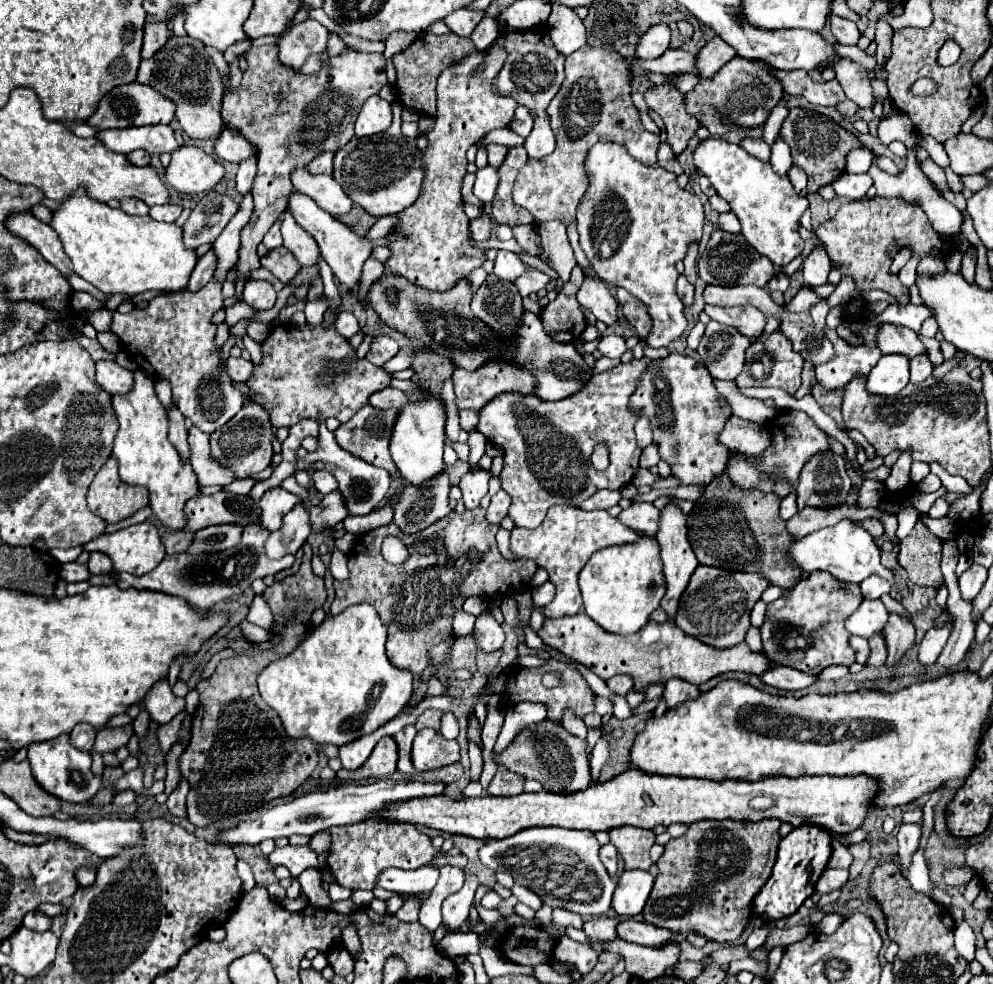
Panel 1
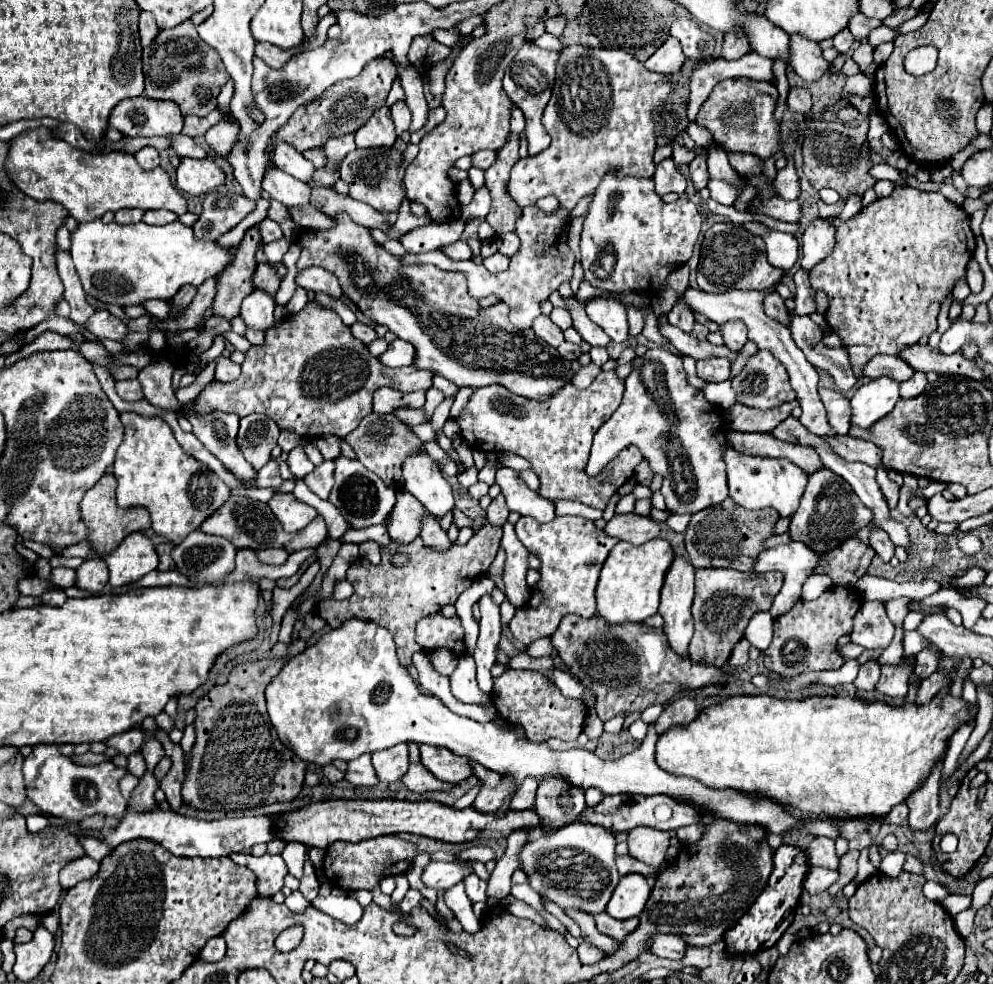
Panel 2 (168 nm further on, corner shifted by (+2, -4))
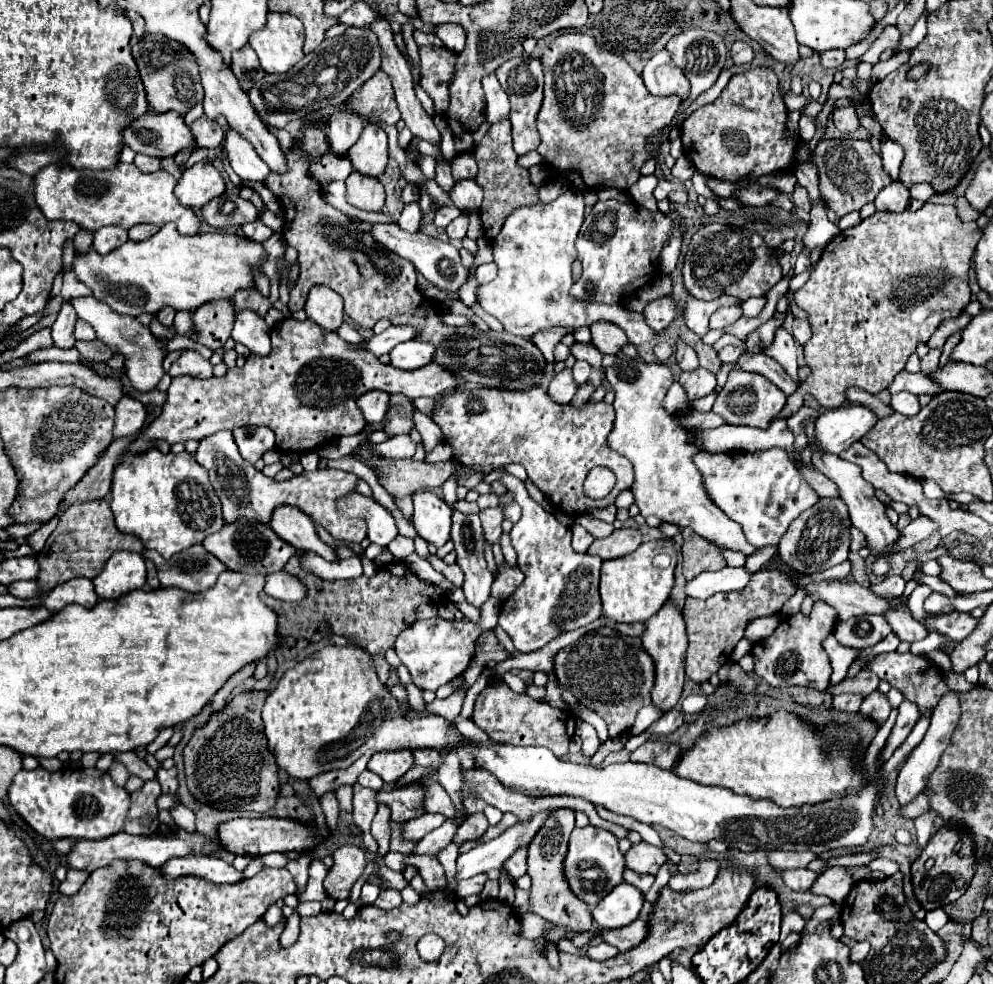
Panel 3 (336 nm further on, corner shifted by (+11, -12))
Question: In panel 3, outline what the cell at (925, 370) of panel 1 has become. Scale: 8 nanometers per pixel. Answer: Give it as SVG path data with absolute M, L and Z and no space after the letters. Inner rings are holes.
M896 393L896 395L892 395L890 405L892 405L898 413L902 413L902 415L906 415L906 417L912 417L912 415L916 415L916 413L920 411L918 397L912 395L912 393Z

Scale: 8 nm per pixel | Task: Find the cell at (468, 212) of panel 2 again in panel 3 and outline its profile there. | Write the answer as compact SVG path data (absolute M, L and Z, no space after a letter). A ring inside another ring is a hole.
M460 215L458 219L454 219L448 227L446 227L446 235L450 239L464 239L466 237L466 229L468 229L468 217Z

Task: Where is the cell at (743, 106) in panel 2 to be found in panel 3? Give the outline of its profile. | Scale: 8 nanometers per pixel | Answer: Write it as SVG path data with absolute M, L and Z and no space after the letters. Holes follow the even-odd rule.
M764 66L751 69L734 75L714 103L698 107L684 119L680 127L684 155L700 173L732 181L736 185L732 197L742 205L770 205L780 191L774 187L760 187L756 179L762 175L780 175L792 169L800 137L788 137L786 119L788 109L778 89L778 77L774 71Z

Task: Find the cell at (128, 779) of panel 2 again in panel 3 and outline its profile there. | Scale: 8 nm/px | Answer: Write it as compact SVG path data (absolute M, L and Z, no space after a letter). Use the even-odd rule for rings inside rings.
M114 761L114 763L112 763L112 767L108 769L108 773L110 773L110 777L116 781L116 785L120 785L120 787L124 787L126 779L130 777L128 769L126 769L126 767L124 767L120 761Z

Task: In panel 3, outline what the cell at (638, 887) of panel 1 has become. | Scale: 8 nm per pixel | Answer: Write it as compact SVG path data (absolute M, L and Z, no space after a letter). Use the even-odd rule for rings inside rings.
M620 883L592 909L592 917L602 929L618 929L616 925L626 927L638 917L642 903L644 897L636 887L628 883Z

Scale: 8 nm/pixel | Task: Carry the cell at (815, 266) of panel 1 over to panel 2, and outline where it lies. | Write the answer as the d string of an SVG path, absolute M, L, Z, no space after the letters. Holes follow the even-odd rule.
M815 219L801 237L801 269L811 271L819 261L823 261L835 247L835 233L831 225L825 225L823 219Z

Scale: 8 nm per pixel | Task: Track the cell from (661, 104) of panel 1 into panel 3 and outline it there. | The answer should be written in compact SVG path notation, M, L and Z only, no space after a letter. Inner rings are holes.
M682 157L682 163L676 163L676 165L672 167L672 175L674 175L676 179L680 179L680 181L688 181L688 179L694 175L694 165L692 165L692 161L688 161L686 157Z

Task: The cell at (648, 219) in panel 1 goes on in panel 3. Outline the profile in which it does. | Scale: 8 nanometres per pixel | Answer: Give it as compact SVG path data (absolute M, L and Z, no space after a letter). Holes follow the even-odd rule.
M598 201L576 239L578 259L582 261L582 277L572 285L572 295L596 303L624 303L634 291L650 283L658 275L658 261L668 241L672 221L656 211L644 211L634 201Z

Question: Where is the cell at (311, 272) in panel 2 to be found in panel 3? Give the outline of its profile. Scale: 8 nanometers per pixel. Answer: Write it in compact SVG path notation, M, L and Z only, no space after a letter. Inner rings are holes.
M316 285L316 289L312 289L304 311L308 319L316 321L324 331L334 333L344 323L342 297L324 285Z

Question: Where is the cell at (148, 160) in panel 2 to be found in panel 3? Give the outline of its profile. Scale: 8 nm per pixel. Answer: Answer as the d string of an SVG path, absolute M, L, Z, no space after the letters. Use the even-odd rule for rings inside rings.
M136 155L134 165L144 173L152 173L152 171L160 169L160 159L158 157L148 157L148 155Z

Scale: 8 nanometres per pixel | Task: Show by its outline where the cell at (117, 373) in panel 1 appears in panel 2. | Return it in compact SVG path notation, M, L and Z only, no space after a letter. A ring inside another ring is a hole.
M125 379L125 381L115 381L115 391L123 401L139 401L143 399L139 379Z

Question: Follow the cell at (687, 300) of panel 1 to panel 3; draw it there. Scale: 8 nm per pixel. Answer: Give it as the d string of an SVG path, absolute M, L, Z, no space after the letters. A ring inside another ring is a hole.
M676 343L676 361L678 361L678 367L682 371L694 371L698 369L698 357L696 357L696 351L684 343Z

